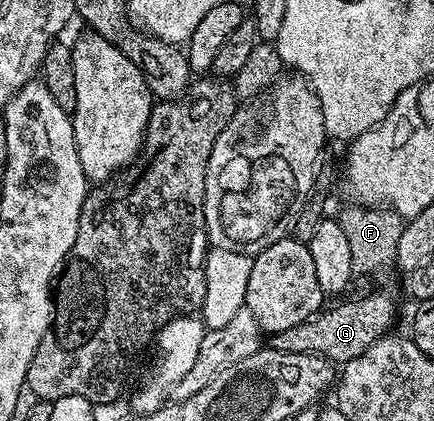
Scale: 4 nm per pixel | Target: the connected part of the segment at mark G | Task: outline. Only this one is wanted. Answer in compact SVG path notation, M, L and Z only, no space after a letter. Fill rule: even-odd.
M366 295L363 299L350 299L347 303L329 307L300 325L292 325L292 329L269 336L269 346L284 353L319 355L332 365L341 365L352 361L352 357L360 357L360 353L393 328L390 326L394 323L394 307L386 295Z

